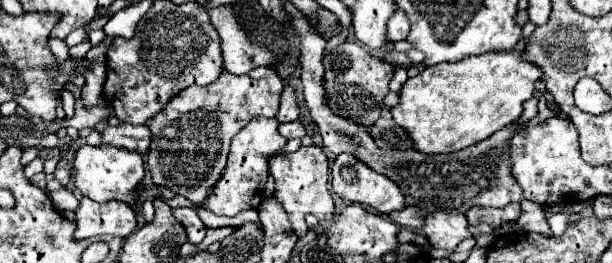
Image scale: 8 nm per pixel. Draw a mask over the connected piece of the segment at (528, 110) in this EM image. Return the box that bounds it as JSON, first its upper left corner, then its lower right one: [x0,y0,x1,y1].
[514,98,538,124]

